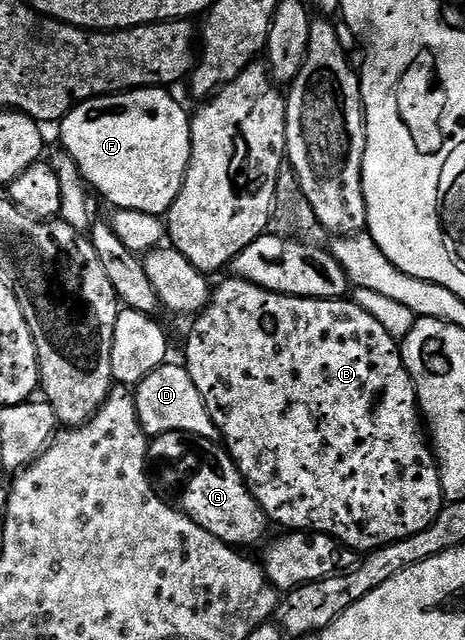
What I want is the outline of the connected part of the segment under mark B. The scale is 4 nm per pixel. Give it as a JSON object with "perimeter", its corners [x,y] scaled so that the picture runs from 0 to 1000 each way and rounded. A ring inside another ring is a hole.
{"perimeter":[[[492,433],[484,442],[473,442],[467,448],[462,444],[447,478],[419,494],[415,505],[422,506],[415,508],[413,519],[404,523],[404,538],[396,542],[409,589],[417,589],[417,602],[426,602],[426,614],[434,614],[434,627],[443,627],[443,639],[452,639],[452,652],[460,652],[460,664],[473,672],[480,697],[520,739],[525,755],[591,822],[596,817],[611,823],[602,827],[617,827],[628,833],[708,836],[768,864],[798,864],[811,855],[828,855],[834,848],[890,839],[890,833],[908,833],[908,827],[916,827],[946,806],[959,781],[931,700],[916,691],[916,680],[908,672],[895,603],[886,598],[860,555],[862,538],[796,489],[746,466],[652,467],[630,461],[600,461],[527,436]]]}

